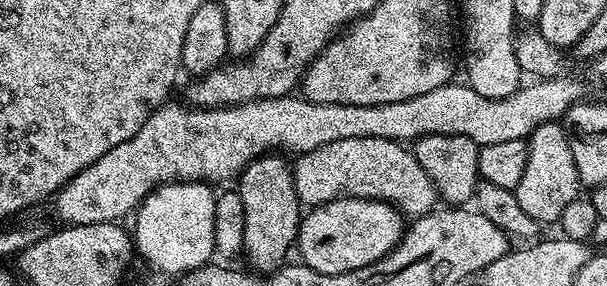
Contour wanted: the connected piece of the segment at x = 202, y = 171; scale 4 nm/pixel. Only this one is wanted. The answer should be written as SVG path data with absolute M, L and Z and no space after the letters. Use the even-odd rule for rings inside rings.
M562 75L550 79L537 79L532 83L533 85L526 84L507 98L484 98L483 95L473 89L470 89L468 84L450 83L443 87L435 87L435 91L427 91L427 95L415 95L415 99L403 99L402 101L396 101L395 103L383 103L382 105L343 105L343 104L315 104L313 101L306 101L305 98L290 95L288 97L272 97L269 100L251 100L245 104L226 105L223 108L215 109L198 109L189 105L173 105L174 103L166 103L153 112L143 123L143 127L136 132L131 140L124 143L119 143L118 147L113 147L111 151L106 155L101 156L91 164L91 166L84 168L83 171L77 172L71 180L64 185L63 188L54 196L53 204L55 203L55 211L58 217L64 224L70 225L90 225L91 223L101 222L118 222L122 220L121 217L127 213L132 214L144 200L145 196L152 193L160 185L173 184L174 181L200 181L207 183L214 183L213 181L225 181L231 177L236 178L242 170L246 168L256 157L266 156L272 151L285 149L287 151L295 151L294 154L300 155L303 153L310 153L313 150L317 150L321 146L325 146L327 143L337 142L339 139L345 138L363 138L363 137L378 137L379 139L391 139L392 141L399 141L402 143L412 143L417 140L418 137L426 137L428 133L434 133L435 135L463 135L467 139L471 139L477 146L490 145L491 143L507 143L510 139L519 139L525 141L529 134L535 132L539 126L548 125L550 123L557 123L564 118L565 114L569 112L569 109L576 105L578 101L582 100L583 93L581 93L581 85L577 81L572 81L569 75Z

